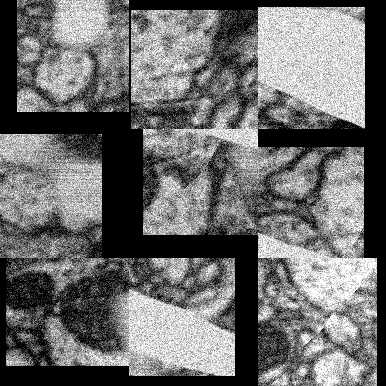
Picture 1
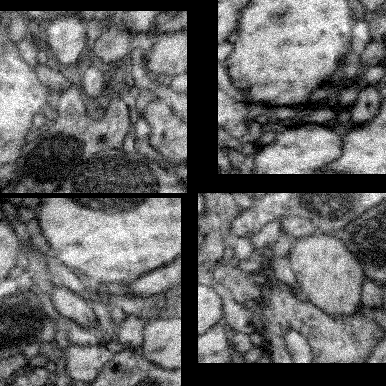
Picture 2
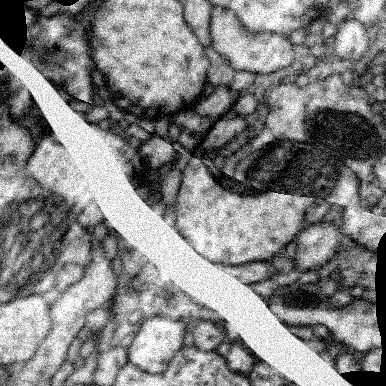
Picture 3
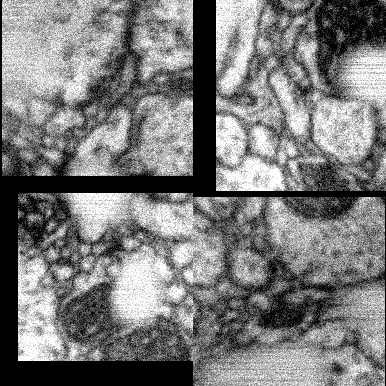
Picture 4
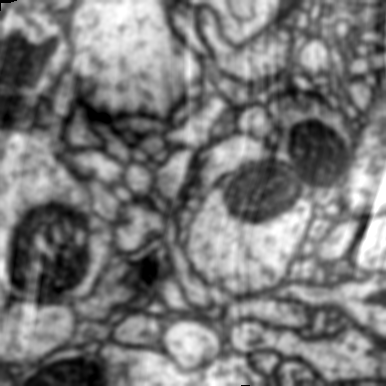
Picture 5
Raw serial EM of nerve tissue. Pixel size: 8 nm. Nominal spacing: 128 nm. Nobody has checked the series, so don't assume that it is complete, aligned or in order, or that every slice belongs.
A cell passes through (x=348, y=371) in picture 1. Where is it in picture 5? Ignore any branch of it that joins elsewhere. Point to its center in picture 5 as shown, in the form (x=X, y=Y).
(x=268, y=363)

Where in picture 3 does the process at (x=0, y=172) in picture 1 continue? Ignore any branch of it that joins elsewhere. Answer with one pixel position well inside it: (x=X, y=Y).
(x=11, y=333)

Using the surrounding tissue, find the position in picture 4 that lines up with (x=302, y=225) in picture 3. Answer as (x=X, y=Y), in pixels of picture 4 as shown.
(x=274, y=257)

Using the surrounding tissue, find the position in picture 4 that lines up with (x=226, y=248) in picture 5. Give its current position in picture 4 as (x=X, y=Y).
(x=361, y=247)

